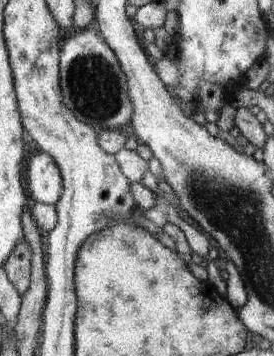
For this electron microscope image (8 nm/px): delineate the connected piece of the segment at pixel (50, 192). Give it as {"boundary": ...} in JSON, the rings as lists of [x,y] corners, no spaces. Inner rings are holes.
{"boundary":[[[43,151],[33,155],[27,163],[27,190],[39,203],[55,205],[63,193],[60,169],[55,160]]]}

